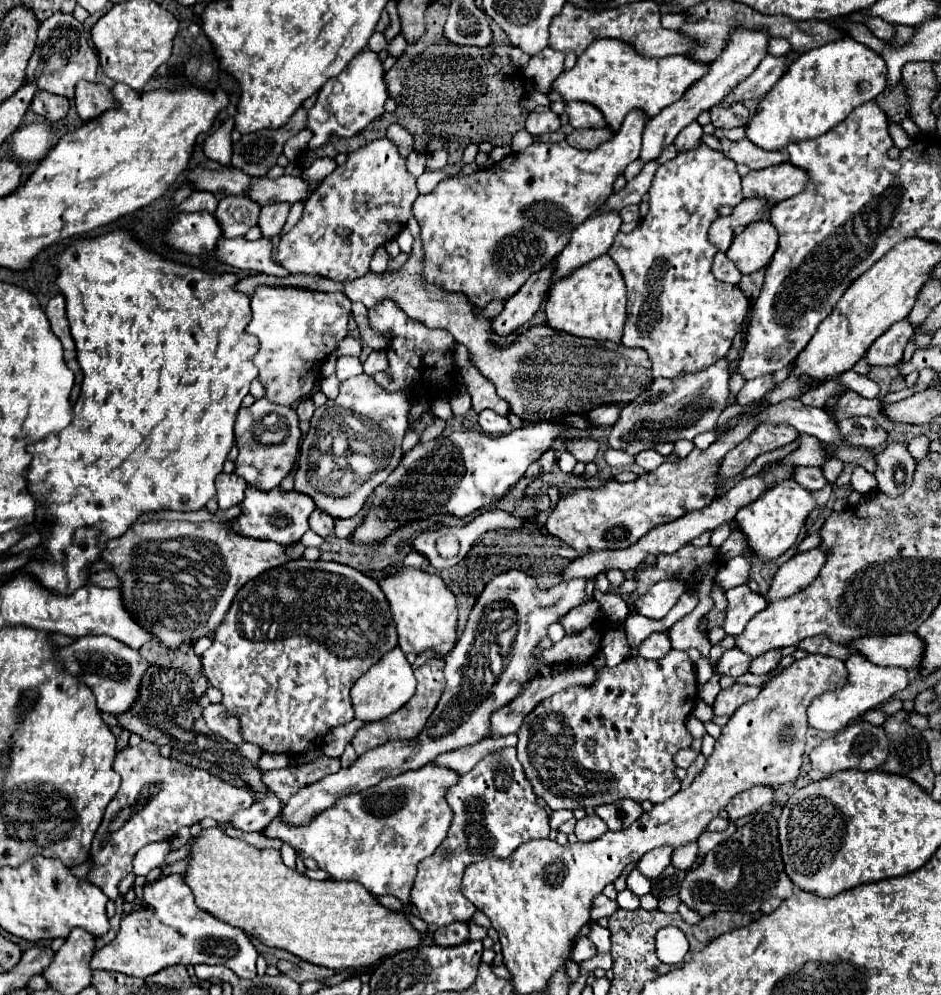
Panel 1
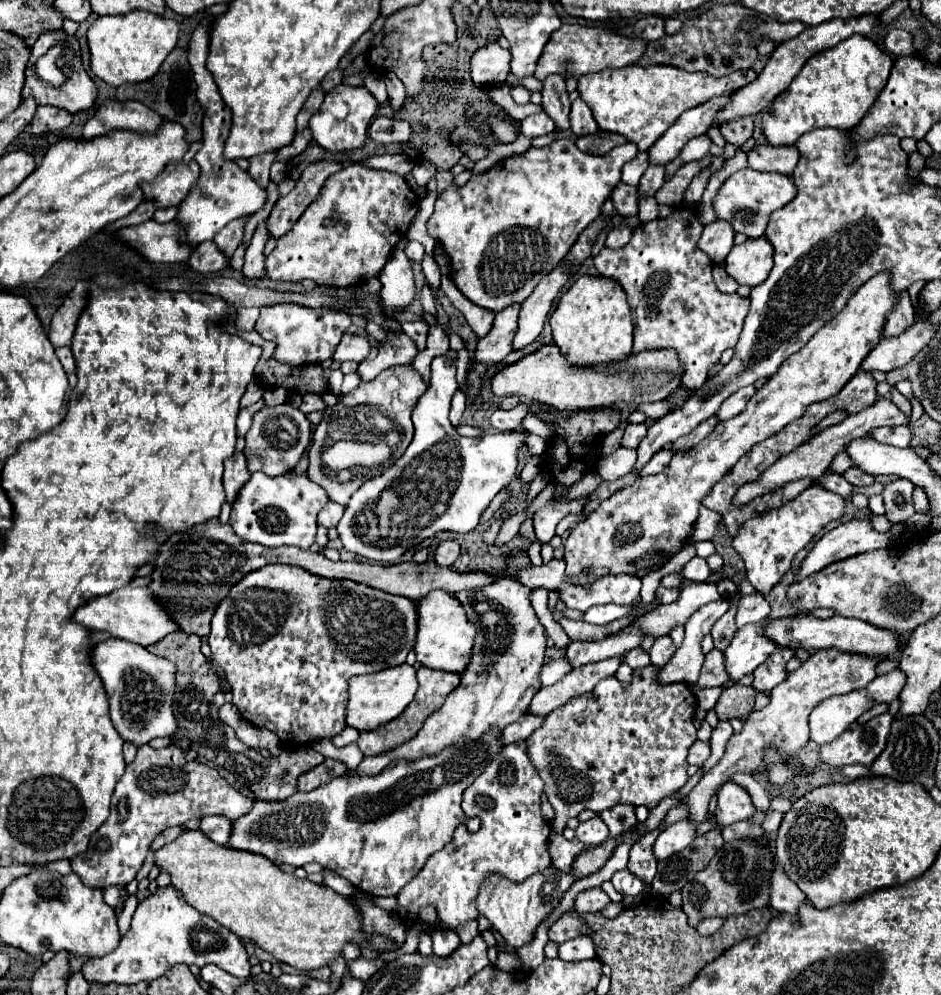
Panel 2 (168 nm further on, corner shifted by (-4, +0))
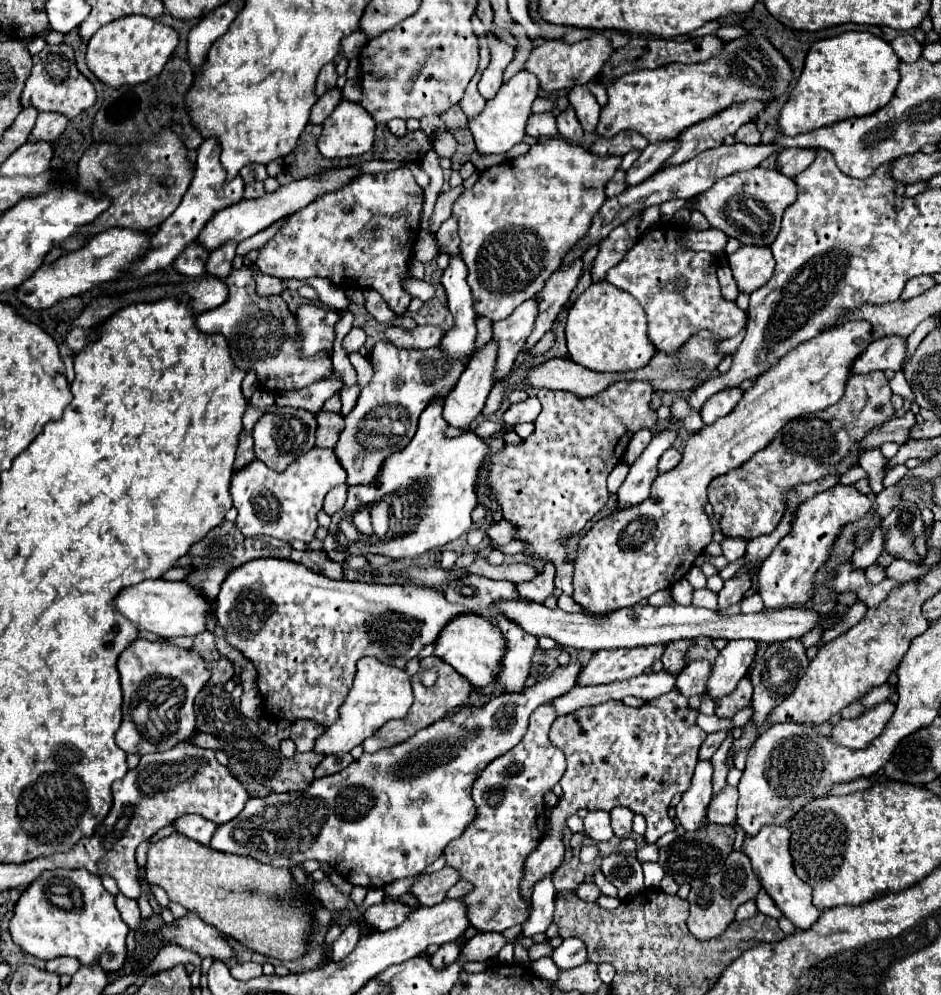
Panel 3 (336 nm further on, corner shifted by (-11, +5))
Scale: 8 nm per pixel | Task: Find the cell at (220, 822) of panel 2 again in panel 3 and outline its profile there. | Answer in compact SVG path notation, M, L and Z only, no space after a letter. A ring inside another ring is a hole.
M194 814L176 818L172 822L172 828L174 828L174 832L184 834L184 836L188 836L188 838L204 844L204 846L210 844L210 838L212 838L212 834L216 830L216 826L210 820L204 820L202 816L194 816Z

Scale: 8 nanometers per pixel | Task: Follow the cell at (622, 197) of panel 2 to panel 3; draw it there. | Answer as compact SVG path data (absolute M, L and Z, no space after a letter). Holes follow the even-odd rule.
M618 170L618 172L612 176L612 180L606 184L604 192L606 192L606 196L608 196L608 198L614 198L614 196L618 196L620 192L624 192L624 190L626 190L624 176L626 176L626 174L624 174L622 170Z

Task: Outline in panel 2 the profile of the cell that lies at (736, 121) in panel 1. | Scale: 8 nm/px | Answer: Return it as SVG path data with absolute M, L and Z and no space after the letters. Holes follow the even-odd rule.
M739 117L735 121L729 121L729 123L721 125L719 129L721 129L721 135L725 137L727 143L743 145L753 133L753 119L751 117Z

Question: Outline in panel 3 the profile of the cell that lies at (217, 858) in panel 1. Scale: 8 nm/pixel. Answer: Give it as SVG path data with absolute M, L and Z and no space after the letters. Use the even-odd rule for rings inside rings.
M172 834L148 848L144 872L150 886L164 888L172 902L184 906L190 912L196 912L202 920L212 924L224 936L240 942L252 952L264 954L266 958L296 960L308 950L306 938L312 924L312 914L306 908L306 902L298 892L298 884L288 868L272 868L268 864L252 860L250 856L214 852L212 848L198 844L196 840L190 840L182 834Z

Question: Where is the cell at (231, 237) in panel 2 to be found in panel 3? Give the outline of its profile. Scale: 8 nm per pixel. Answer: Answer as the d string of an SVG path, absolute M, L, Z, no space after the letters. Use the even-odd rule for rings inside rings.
M228 242L228 244L220 246L216 252L210 252L206 272L224 280L232 270L232 258L236 256L234 250L236 250L236 242Z

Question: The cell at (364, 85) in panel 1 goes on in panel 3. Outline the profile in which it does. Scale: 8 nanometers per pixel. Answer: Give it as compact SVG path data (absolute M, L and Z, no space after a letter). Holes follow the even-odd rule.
M340 102L326 118L318 138L318 150L324 158L362 156L372 148L374 120L356 102Z

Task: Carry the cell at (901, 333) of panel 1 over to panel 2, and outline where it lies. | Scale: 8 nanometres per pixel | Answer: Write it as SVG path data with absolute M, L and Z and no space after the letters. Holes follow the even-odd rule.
M903 291L895 311L891 311L887 317L887 323L883 327L883 335L897 337L897 333L905 333L905 329L909 329L913 323L915 323L915 309L909 301L909 293Z

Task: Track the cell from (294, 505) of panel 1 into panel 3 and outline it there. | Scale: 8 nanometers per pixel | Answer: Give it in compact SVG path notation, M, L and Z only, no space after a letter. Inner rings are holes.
M312 448L308 454L294 460L284 472L272 472L268 466L260 464L260 460L254 460L248 468L240 468L240 472L232 474L230 496L238 510L236 526L244 536L264 534L284 542L310 542L318 528L316 514L322 510L326 492L342 482L346 482L346 472L334 456L334 450Z

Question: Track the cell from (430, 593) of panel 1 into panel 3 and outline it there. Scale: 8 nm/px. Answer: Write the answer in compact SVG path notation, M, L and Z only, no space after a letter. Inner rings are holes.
M458 616L442 630L434 648L434 654L448 662L458 674L468 678L472 686L488 686L496 678L496 672L500 672L500 656L504 656L504 634L500 628L496 628L496 624L484 620L482 616Z

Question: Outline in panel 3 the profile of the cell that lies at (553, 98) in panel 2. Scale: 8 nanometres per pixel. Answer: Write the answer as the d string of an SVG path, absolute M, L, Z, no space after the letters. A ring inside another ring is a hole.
M568 108L566 112L562 112L558 118L556 118L556 124L558 124L558 132L570 140L572 144L584 144L584 130L574 114L574 108Z

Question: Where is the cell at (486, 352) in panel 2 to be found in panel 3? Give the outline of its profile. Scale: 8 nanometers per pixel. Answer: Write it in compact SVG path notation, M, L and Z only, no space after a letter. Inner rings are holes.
M488 342L468 364L468 368L464 370L464 374L460 376L456 388L446 396L444 400L444 420L448 422L448 426L454 426L462 432L468 432L470 430L470 424L472 420L482 412L484 408L484 402L486 402L486 396L488 392L492 390L494 386L494 378L492 378L492 372L494 372L494 364L496 364L496 344L494 342Z

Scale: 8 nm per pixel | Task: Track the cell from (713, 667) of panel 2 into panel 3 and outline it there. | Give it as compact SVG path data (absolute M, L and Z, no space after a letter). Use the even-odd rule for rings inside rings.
M706 660L690 662L690 664L680 672L680 676L676 678L678 692L682 692L686 698L696 696L696 694L704 694L710 668L712 668L712 664L706 662Z

